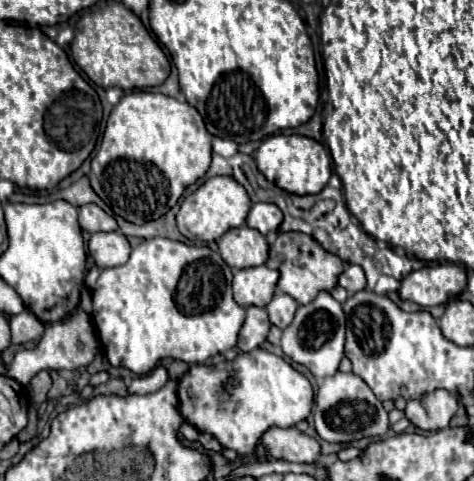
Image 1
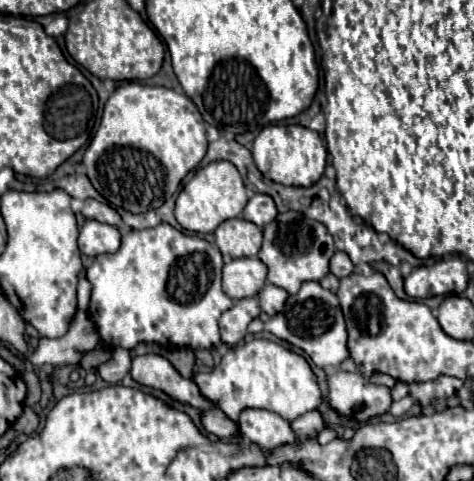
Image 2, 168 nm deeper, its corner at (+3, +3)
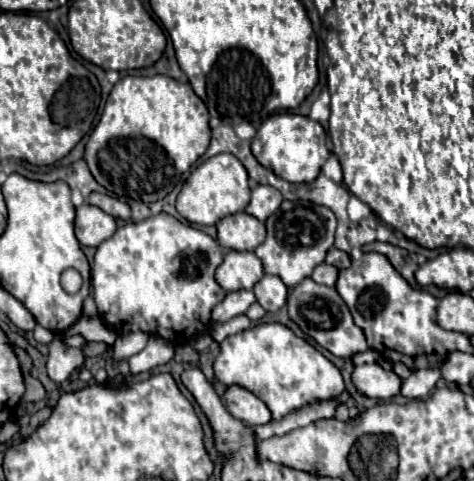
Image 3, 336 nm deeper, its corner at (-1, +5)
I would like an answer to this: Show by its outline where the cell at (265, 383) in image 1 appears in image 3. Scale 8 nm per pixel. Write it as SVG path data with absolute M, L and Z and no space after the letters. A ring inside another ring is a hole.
M260 323L226 337L220 343L220 353L212 367L220 383L242 385L260 397L268 405L274 421L304 405L336 399L344 391L344 379L338 367L282 323Z

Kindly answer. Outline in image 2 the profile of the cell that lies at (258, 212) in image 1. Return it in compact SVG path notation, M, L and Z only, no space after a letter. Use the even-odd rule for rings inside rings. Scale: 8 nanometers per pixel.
M254 193L254 197L250 197L248 205L242 211L242 217L258 227L266 227L266 223L272 223L276 219L276 215L278 211L276 211L274 199L262 193Z

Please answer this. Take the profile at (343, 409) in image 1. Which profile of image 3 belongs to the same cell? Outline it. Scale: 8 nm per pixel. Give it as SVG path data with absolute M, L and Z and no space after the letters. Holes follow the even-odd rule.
M378 363L356 367L352 373L352 381L366 397L384 399L384 401L398 395L402 385L402 379L394 371L382 369Z

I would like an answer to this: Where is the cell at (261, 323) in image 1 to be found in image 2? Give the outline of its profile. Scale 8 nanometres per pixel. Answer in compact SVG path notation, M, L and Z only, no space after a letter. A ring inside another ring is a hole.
M256 297L236 301L234 307L220 317L222 341L226 345L238 345L246 337L246 333L248 333L246 329L250 325L250 321L256 319L258 315L260 315L260 307L258 307Z

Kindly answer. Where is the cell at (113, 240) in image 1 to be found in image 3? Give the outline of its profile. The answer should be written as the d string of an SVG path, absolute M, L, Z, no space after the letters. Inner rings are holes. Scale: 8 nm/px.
M82 203L76 207L76 219L74 219L74 233L78 241L86 247L98 247L106 237L112 237L116 229L116 219L104 213L102 209Z

